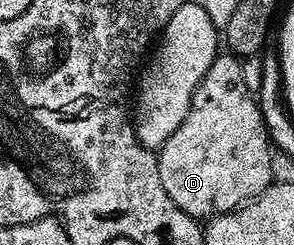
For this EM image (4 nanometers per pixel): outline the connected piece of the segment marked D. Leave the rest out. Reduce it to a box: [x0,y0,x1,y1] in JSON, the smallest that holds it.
[156,51,274,219]

